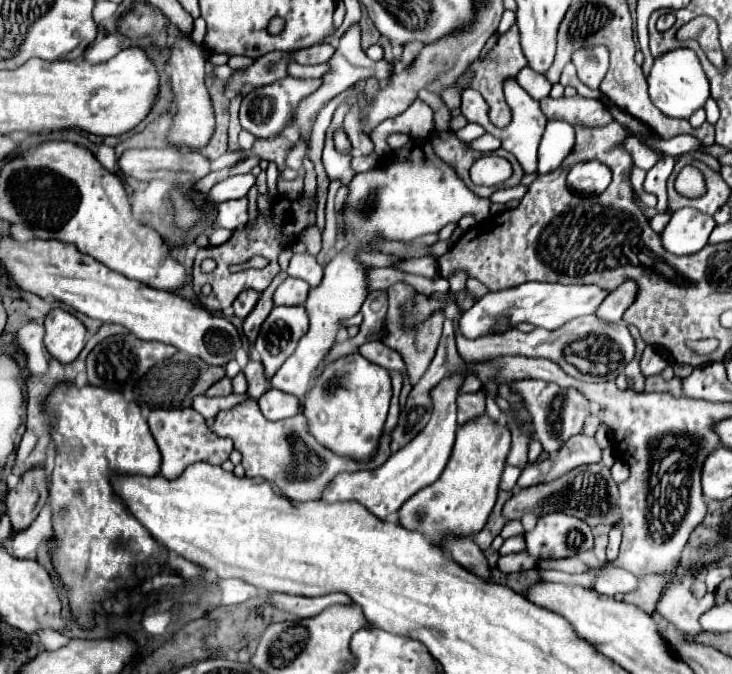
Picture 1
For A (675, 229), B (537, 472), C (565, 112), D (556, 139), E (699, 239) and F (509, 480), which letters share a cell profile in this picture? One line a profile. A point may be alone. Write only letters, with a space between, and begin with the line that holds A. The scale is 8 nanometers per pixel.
A E
B
C
D
F

